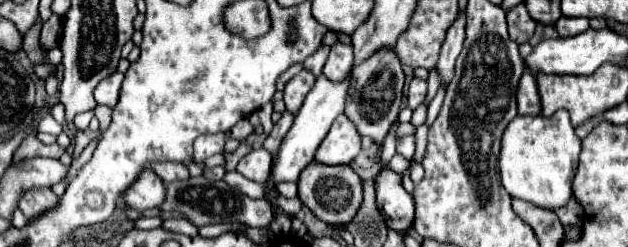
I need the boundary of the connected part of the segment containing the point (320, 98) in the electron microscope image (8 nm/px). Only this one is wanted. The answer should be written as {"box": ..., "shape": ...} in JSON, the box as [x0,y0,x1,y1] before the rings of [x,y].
{"box":[272,73,350,183],"shape":[[[350,73],[340,83],[328,81],[324,75],[320,75],[316,79],[314,89],[306,95],[304,105],[300,107],[300,111],[294,117],[294,125],[290,127],[290,131],[286,133],[286,137],[282,141],[282,149],[280,149],[278,159],[274,163],[274,169],[272,169],[272,175],[274,175],[276,183],[280,183],[280,181],[292,181],[292,183],[296,183],[298,181],[298,175],[314,159],[314,153],[316,153],[318,145],[322,143],[322,139],[326,137],[326,133],[330,131],[330,125],[334,123],[334,119],[344,113],[348,87],[350,87]]]}

